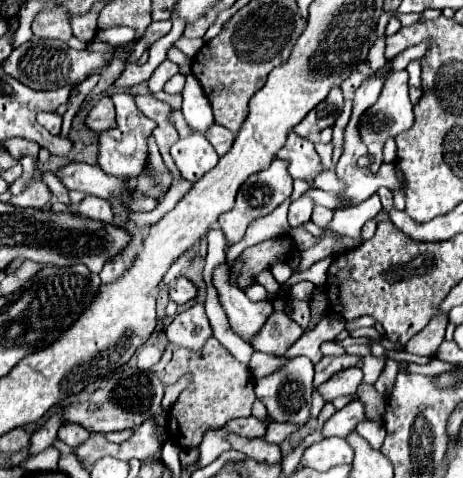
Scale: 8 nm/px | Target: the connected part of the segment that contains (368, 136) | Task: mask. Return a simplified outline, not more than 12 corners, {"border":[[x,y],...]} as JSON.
{"border":[[394,71],[360,117],[360,139],[382,165],[388,137],[412,129],[408,73]]}

